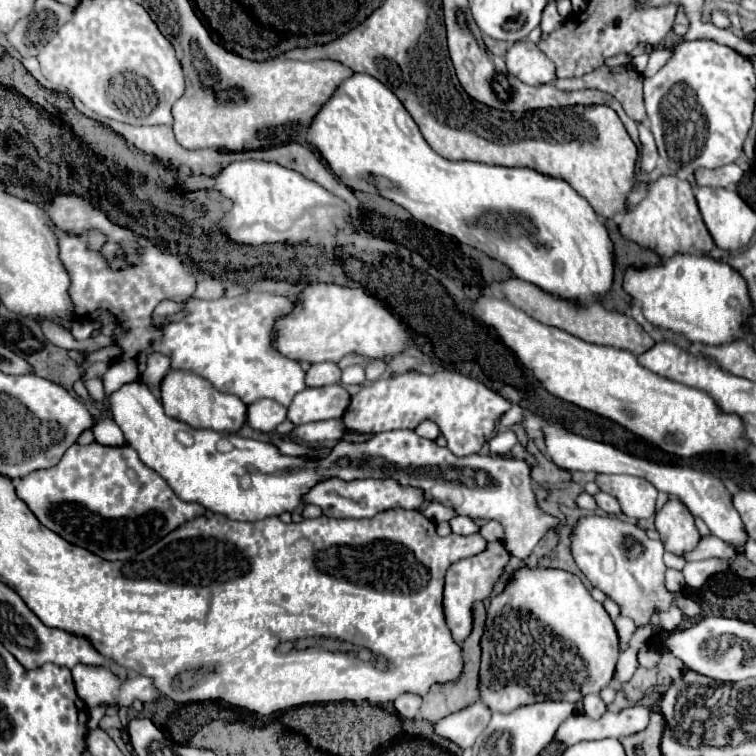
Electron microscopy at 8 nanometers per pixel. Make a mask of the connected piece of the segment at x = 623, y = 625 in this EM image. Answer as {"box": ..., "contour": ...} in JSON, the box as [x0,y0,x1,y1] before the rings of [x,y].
{"box":[615,616,637,652],"contour":[[[621,616],[621,618],[615,620],[615,630],[617,630],[617,636],[619,636],[619,650],[623,652],[623,650],[629,648],[629,640],[635,634],[637,626],[635,626],[635,622],[631,618]]]}

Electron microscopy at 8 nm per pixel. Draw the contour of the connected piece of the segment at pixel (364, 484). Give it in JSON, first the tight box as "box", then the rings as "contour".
{"box":[303,478,425,520],"contour":[[[327,478],[317,482],[307,494],[303,494],[303,502],[319,506],[323,516],[329,516],[329,518],[361,520],[361,518],[373,518],[375,514],[385,510],[399,510],[399,508],[417,510],[425,504],[425,496],[423,496],[423,490],[413,486],[401,486],[393,478],[385,478],[385,480],[363,478],[363,480],[349,480],[349,482],[341,478]]]}

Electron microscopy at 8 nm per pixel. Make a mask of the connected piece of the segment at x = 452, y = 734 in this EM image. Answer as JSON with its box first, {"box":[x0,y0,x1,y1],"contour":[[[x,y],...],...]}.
{"box":[433,700,491,748],"contour":[[[477,700],[471,706],[437,720],[433,728],[439,736],[455,742],[459,748],[471,748],[475,744],[475,738],[487,728],[489,718],[491,710],[487,710],[487,706]]]}

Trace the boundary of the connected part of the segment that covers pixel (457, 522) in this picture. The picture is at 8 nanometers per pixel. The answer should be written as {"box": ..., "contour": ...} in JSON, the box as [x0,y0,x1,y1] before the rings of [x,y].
{"box":[449,516,479,536],"contour":[[[455,516],[449,524],[451,524],[451,530],[459,536],[469,536],[469,534],[475,534],[479,530],[479,526],[467,516]]]}

